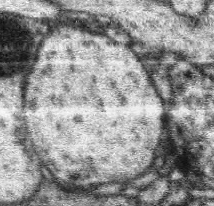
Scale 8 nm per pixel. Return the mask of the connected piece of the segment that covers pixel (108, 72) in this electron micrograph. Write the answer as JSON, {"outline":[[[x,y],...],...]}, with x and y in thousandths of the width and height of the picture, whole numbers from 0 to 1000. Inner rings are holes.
{"outline":[[[266,126],[192,204],[173,291],[126,359],[107,553],[164,728],[248,854],[360,917],[411,922],[458,893],[579,883],[678,845],[724,777],[724,718],[752,699],[776,549],[762,485],[612,233],[444,150]]]}

